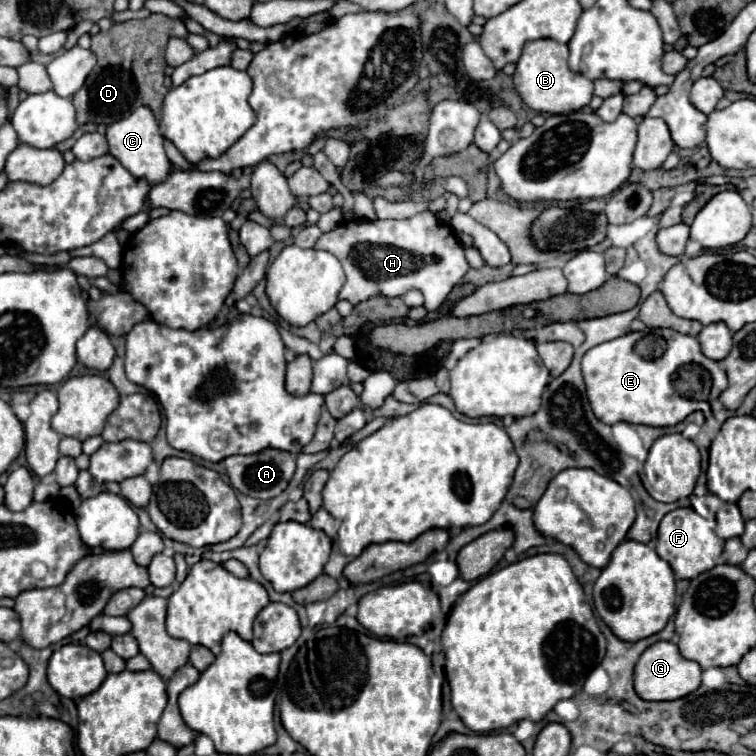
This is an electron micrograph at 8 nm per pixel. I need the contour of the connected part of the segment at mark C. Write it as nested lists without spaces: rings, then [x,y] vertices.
[[[139,106],[133,112],[129,112],[125,118],[109,124],[107,126],[107,144],[109,144],[109,154],[119,158],[119,162],[123,162],[123,166],[137,178],[147,178],[155,186],[169,176],[171,162],[165,156],[163,136],[159,134],[159,126],[157,126],[155,116],[149,106]]]

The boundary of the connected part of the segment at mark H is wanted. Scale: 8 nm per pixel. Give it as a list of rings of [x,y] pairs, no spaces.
[[[421,212],[407,220],[377,220],[373,224],[365,220],[341,222],[323,234],[315,248],[331,252],[341,262],[347,282],[339,298],[351,304],[373,296],[403,296],[409,290],[419,290],[425,296],[425,308],[431,312],[445,302],[453,286],[457,286],[469,270],[465,248],[451,228],[441,224],[431,212]]]

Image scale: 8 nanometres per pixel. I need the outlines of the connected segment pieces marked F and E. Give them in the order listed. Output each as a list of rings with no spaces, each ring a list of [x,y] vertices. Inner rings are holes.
[[[677,508],[669,512],[657,531],[657,554],[671,564],[677,578],[695,578],[715,566],[723,552],[723,540],[715,534],[715,522],[701,518],[693,508]]]
[[[663,330],[661,336],[667,344],[665,352],[659,358],[645,360],[635,352],[635,344],[643,336],[647,334],[629,332],[591,348],[583,356],[581,368],[595,416],[607,424],[631,422],[645,426],[675,426],[695,410],[709,414],[709,402],[719,398],[727,388],[727,376],[719,362],[701,352],[697,338],[675,330]],[[683,400],[689,402],[683,404]]]

